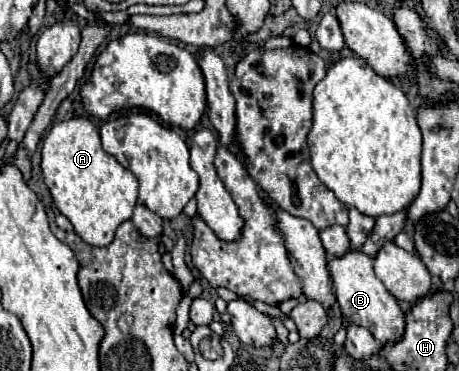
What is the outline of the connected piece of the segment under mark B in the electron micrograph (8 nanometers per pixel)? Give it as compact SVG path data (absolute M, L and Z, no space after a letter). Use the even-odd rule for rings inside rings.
M348 251L344 257L330 259L328 263L342 319L348 325L366 327L380 347L400 341L406 329L406 313L400 303L386 291L384 283L374 275L372 259L360 251Z

